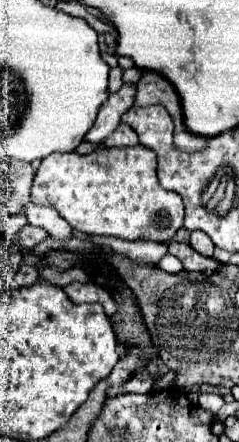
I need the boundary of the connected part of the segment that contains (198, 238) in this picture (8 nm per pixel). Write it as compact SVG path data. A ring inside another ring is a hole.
M194 230L192 236L190 236L190 246L194 250L198 250L200 254L204 256L212 256L212 250L214 250L214 242L208 238L208 234L204 234L202 230Z

